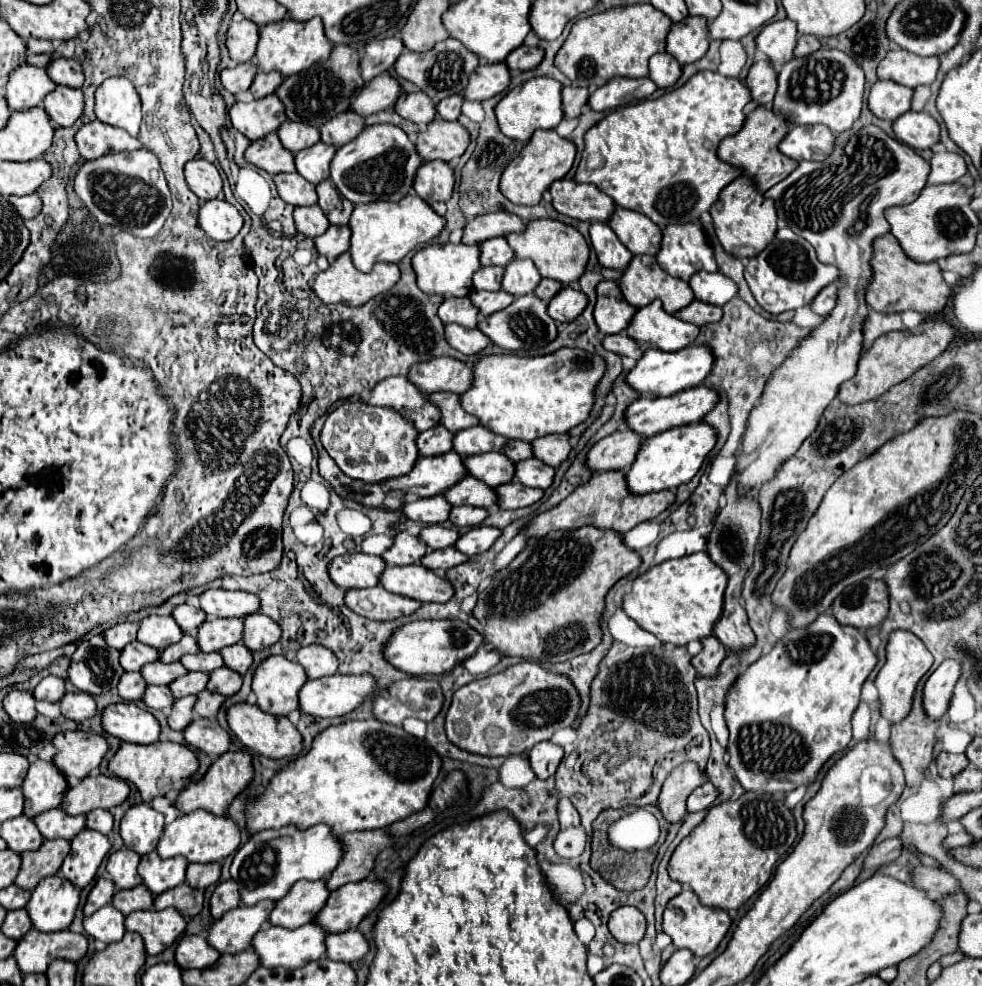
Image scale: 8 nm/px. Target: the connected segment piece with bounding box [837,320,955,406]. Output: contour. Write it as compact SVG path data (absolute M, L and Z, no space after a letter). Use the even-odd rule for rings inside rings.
M927 320L927 322L919 324L915 330L889 332L889 334L879 336L873 342L873 346L861 354L859 364L857 364L857 374L849 382L839 386L837 400L853 406L859 402L879 398L891 386L907 380L915 370L919 370L921 366L935 360L949 346L953 336L955 336L955 330L947 322L939 322L939 320Z

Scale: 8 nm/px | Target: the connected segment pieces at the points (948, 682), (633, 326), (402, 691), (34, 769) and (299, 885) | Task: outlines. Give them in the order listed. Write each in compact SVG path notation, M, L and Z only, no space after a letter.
M945 660L927 678L923 688L923 708L929 720L937 722L943 718L943 714L949 708L949 700L953 696L957 680L959 680L959 662L955 660Z
M659 300L639 308L625 328L627 336L637 342L649 342L663 352L677 352L695 342L699 326L667 314Z
M405 678L391 682L387 686L387 698L373 698L373 716L387 724L401 724L405 718L413 716L423 722L431 722L443 706L443 694L435 680Z
M39 760L31 764L21 788L25 796L23 814L27 818L35 818L41 812L57 808L61 804L63 794L67 790L67 782L65 776L51 762Z
M323 880L319 882L295 882L291 894L283 902L275 904L275 910L269 914L273 926L283 926L295 930L315 918L315 914L325 906L329 890Z

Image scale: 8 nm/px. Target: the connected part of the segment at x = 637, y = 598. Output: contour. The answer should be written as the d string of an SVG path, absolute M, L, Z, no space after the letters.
M697 552L651 566L645 574L633 580L633 588L625 594L621 608L661 642L685 646L691 640L701 640L713 634L713 626L723 610L725 586L727 574L709 558L707 552Z

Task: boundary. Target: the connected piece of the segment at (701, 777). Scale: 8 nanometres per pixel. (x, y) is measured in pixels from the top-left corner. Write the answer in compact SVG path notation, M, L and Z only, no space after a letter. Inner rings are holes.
M691 762L675 768L669 774L669 778L665 780L665 784L661 788L659 802L657 802L663 818L669 824L677 824L677 822L685 820L685 816L687 816L685 800L703 782L707 782L705 774L699 772L699 768L695 764L691 764Z

